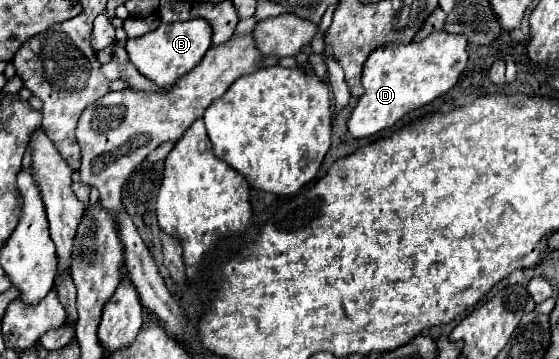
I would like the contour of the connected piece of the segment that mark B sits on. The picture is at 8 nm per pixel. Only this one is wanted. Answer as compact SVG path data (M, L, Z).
M201 17L191 21L161 23L147 35L129 39L125 43L127 55L131 63L137 67L137 71L159 87L171 87L181 75L191 71L203 59L209 47L211 47L211 25L207 25L207 21L203 21Z

